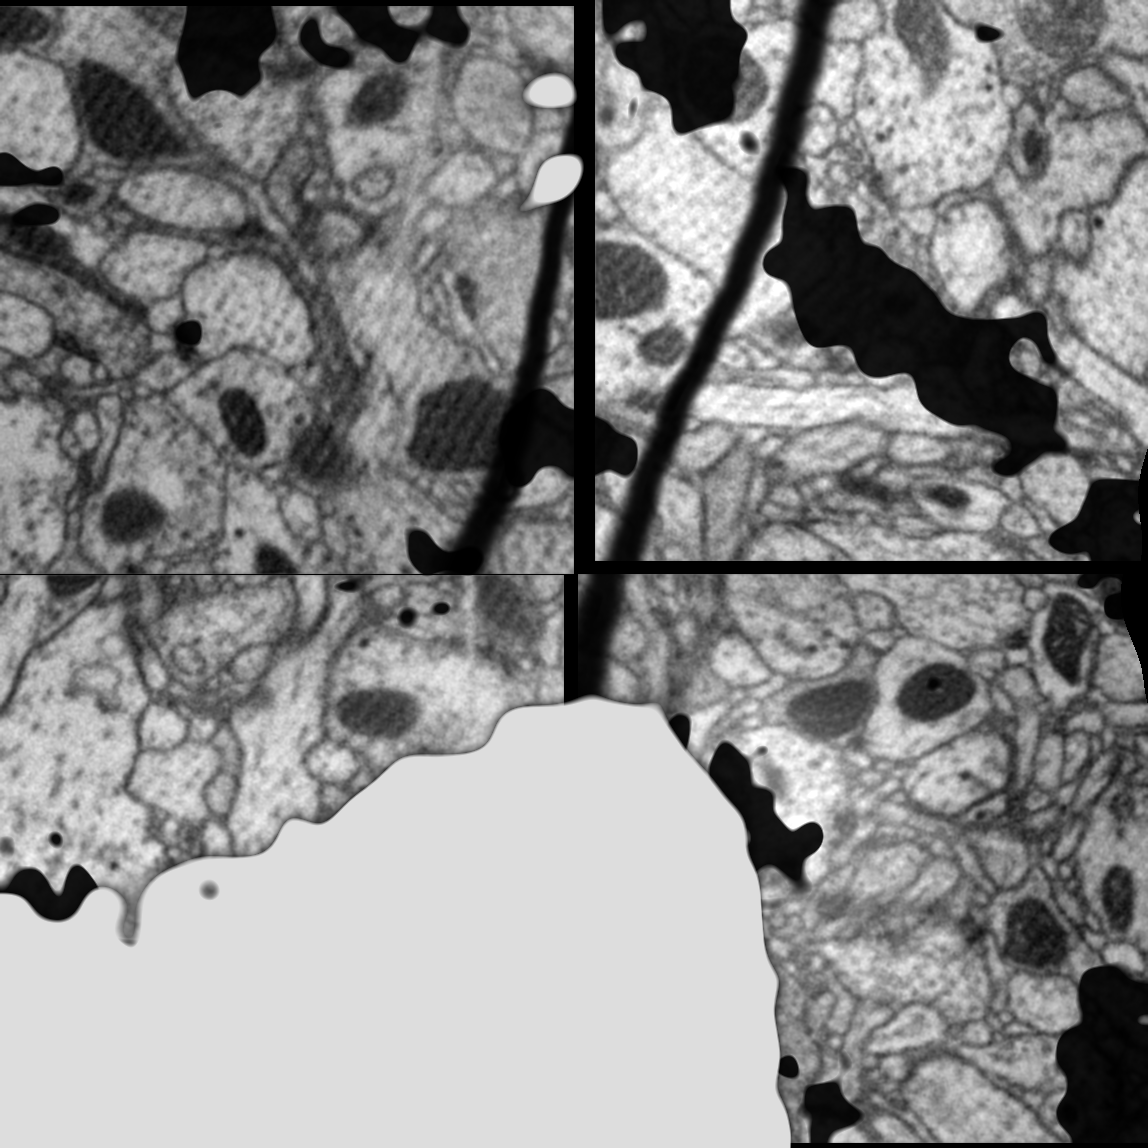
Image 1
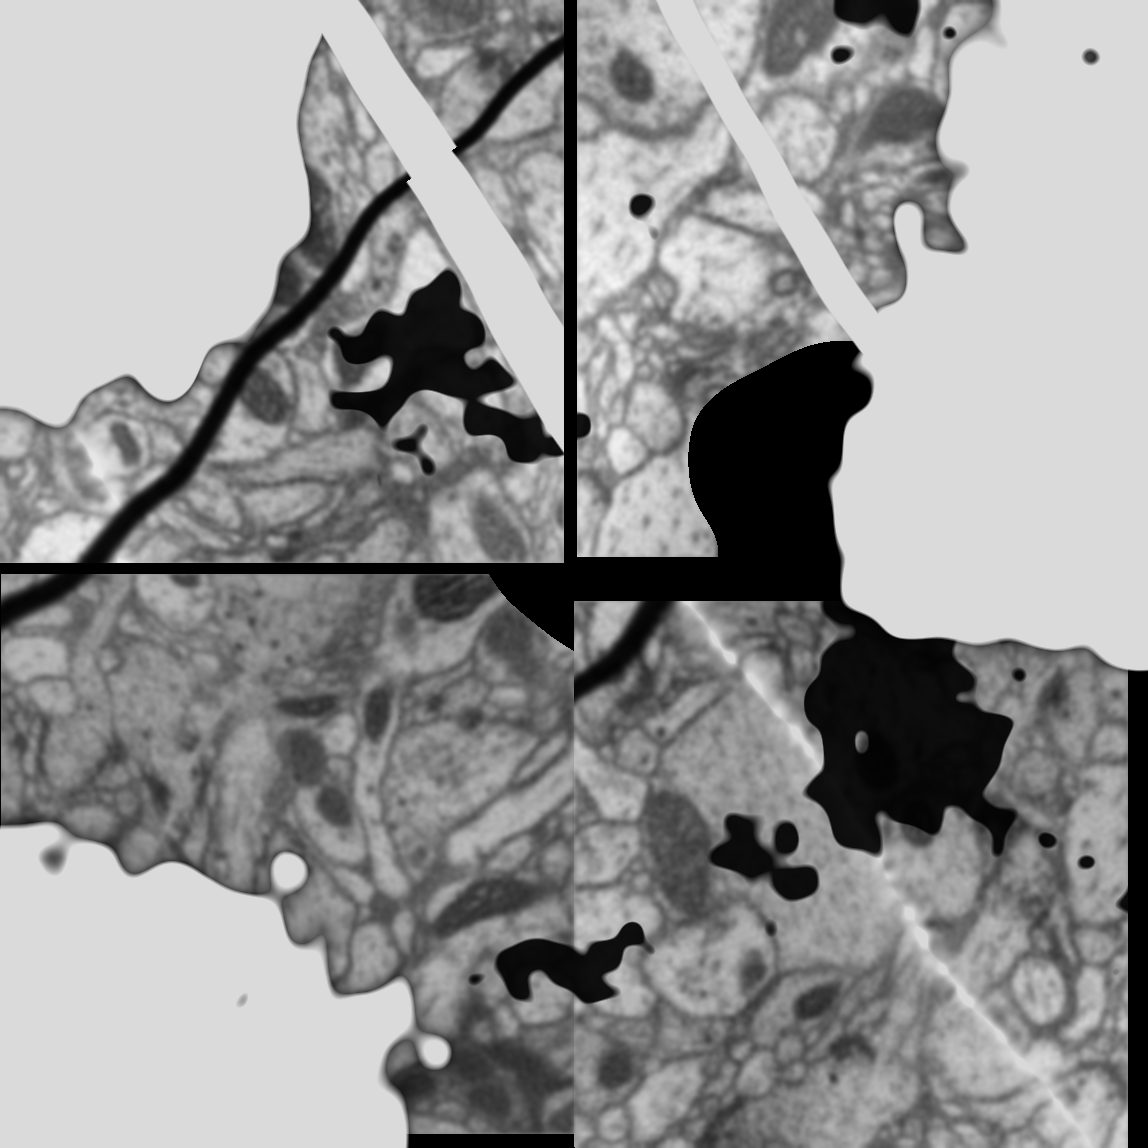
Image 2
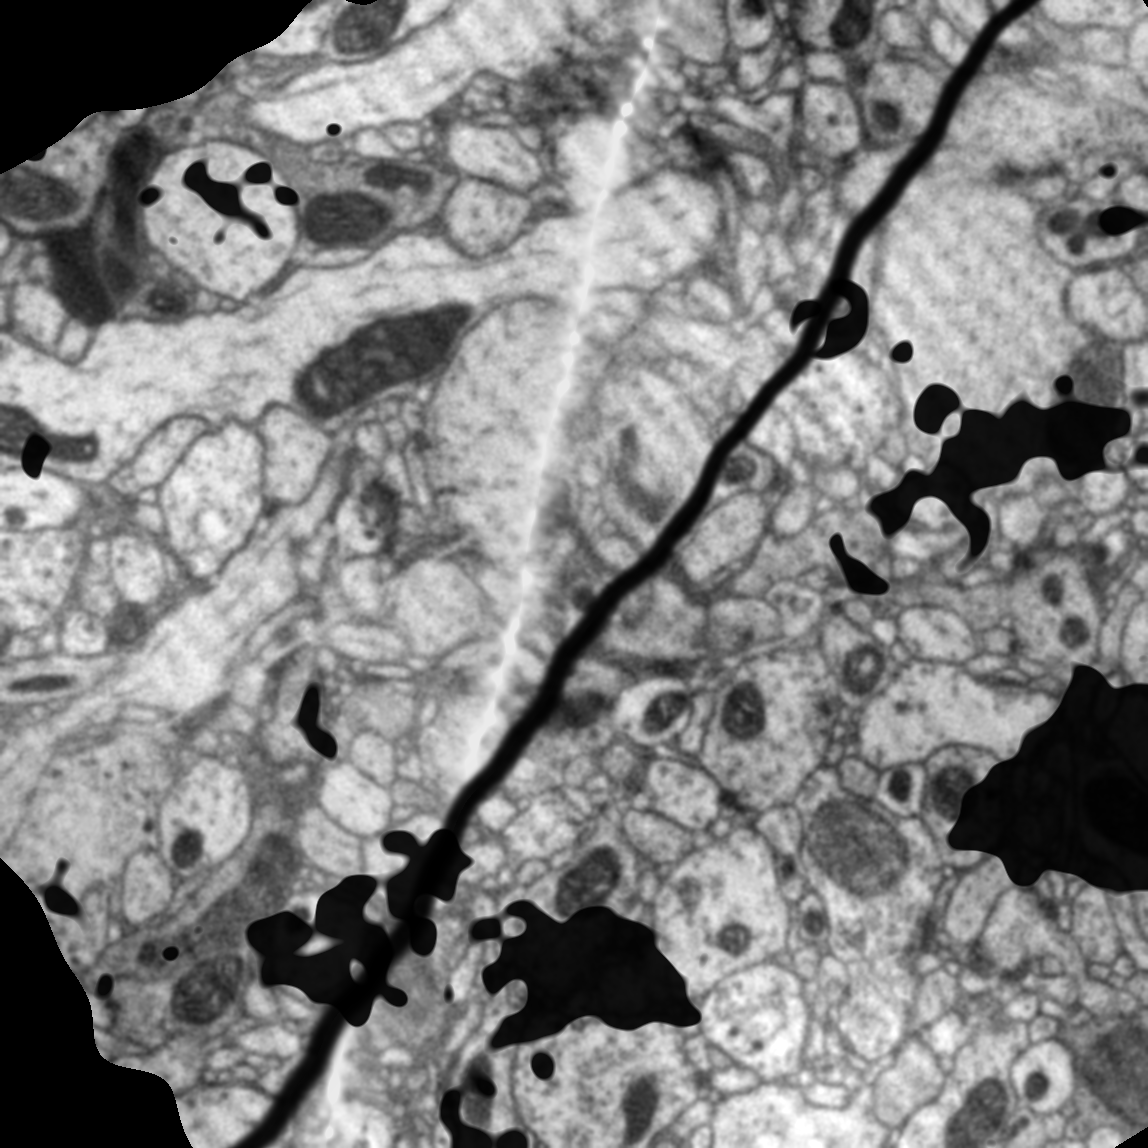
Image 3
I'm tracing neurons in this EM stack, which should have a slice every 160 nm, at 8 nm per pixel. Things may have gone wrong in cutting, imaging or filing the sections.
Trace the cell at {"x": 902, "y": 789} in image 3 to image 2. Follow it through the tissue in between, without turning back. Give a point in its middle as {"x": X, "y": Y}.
{"x": 117, "y": 437}

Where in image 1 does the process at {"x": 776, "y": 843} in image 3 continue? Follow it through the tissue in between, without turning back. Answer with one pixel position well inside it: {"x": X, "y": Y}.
{"x": 876, "y": 614}

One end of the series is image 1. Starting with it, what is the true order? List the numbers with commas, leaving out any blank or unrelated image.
1, 2, 3

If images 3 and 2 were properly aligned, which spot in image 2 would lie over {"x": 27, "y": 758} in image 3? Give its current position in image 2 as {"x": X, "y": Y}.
{"x": 377, "y": 610}

